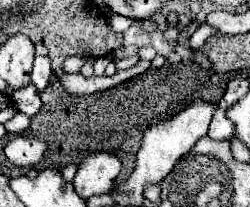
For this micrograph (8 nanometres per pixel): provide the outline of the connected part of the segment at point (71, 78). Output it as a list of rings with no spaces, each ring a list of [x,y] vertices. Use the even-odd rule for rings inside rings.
[[[140,61],[134,69],[128,69],[128,71],[118,71],[116,75],[108,77],[108,75],[100,75],[100,77],[82,77],[80,73],[68,73],[68,75],[62,75],[60,81],[62,85],[72,93],[72,95],[90,95],[90,93],[96,93],[96,91],[104,91],[104,89],[110,89],[114,85],[118,85],[120,81],[126,81],[134,75],[140,75],[144,73],[146,69],[150,67],[150,61]]]

